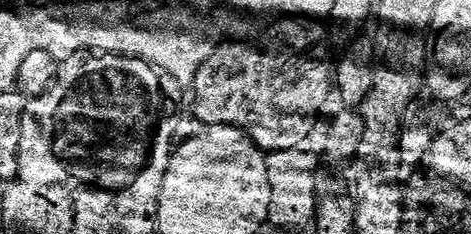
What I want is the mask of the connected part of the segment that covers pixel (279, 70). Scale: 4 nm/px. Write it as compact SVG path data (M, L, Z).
M279 17L252 43L224 41L201 61L191 91L190 114L203 125L235 127L245 132L260 151L288 149L302 144L315 123L315 114L327 103L327 94L333 91L333 59L327 56L327 35L322 22L311 17Z

